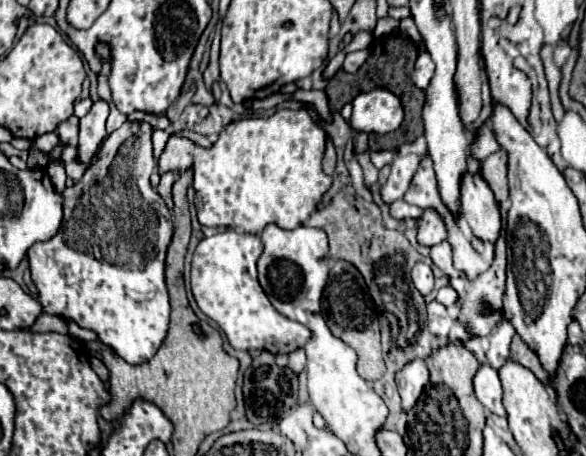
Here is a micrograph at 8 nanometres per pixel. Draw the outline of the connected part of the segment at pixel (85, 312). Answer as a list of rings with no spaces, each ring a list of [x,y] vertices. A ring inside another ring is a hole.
[[[126,121],[108,135],[100,149],[100,157],[88,167],[82,181],[64,191],[64,221],[56,237],[36,243],[28,251],[32,281],[38,287],[38,301],[44,311],[96,331],[104,345],[132,365],[146,363],[156,355],[166,337],[170,319],[164,259],[172,239],[172,221],[166,203],[150,185],[154,169],[152,127],[144,121]]]

